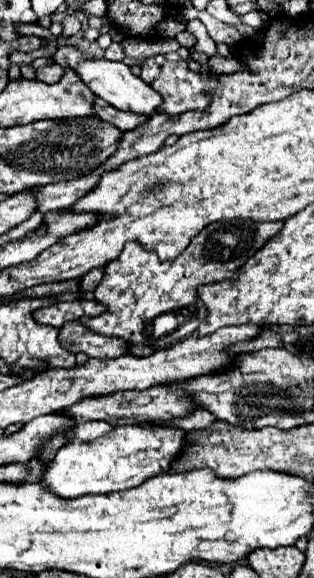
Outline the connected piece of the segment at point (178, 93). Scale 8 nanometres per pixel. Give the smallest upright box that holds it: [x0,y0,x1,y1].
[150,61,220,115]

